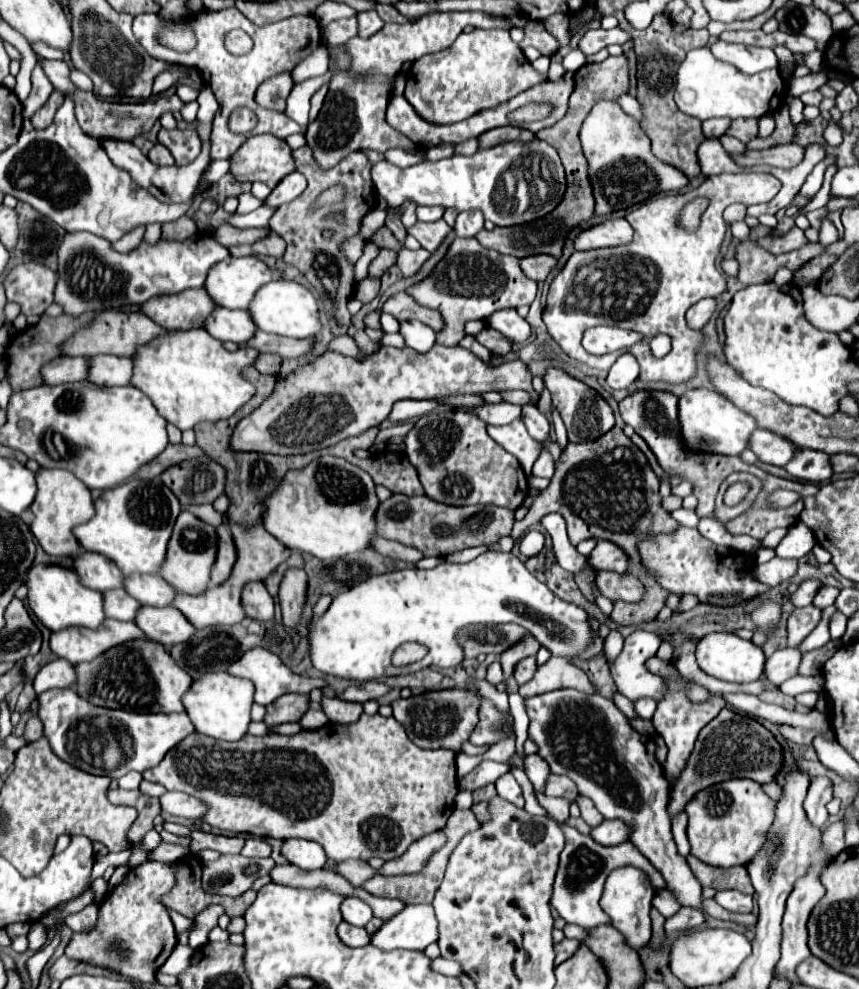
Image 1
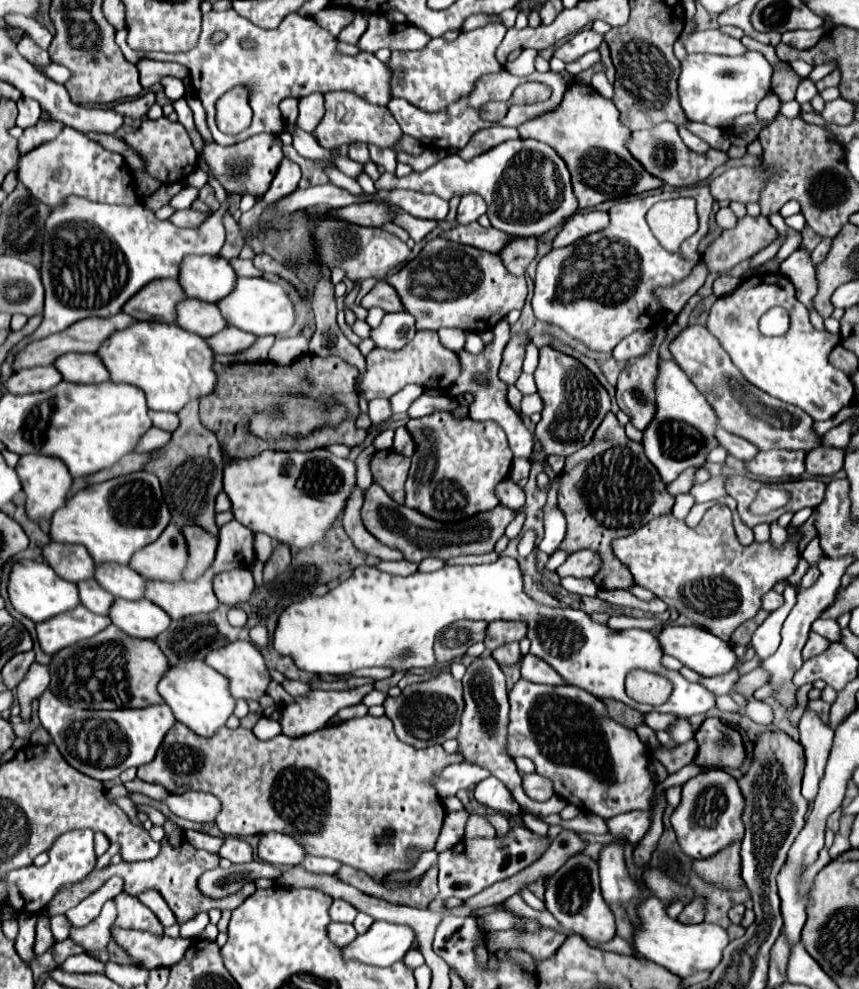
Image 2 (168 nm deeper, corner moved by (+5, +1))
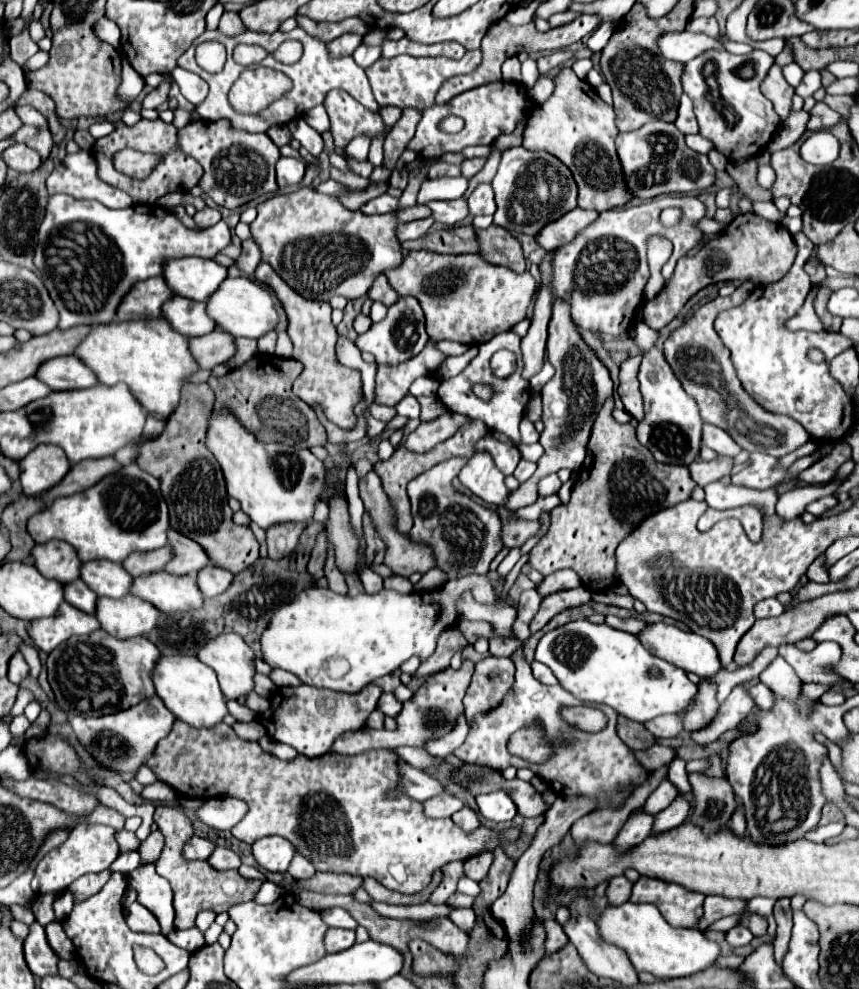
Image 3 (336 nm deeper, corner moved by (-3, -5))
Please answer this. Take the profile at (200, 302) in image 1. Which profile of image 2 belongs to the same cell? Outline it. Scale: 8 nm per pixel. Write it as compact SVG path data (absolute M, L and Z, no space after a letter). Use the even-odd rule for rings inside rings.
M153 280L141 288L129 302L125 302L123 312L135 320L149 322L175 322L175 306L185 298L177 280Z

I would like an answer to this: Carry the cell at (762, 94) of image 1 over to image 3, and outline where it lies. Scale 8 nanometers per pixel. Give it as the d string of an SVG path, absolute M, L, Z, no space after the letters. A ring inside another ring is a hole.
M709 50L685 64L683 90L695 104L699 134L709 138L715 148L729 160L739 160L755 154L755 140L759 140L757 144L769 142L779 126L779 116L773 112L771 102L759 90L769 72L769 66L773 66L773 56L765 54L763 50L753 50L745 56L737 56L725 50ZM709 80L715 82L715 92L711 92Z

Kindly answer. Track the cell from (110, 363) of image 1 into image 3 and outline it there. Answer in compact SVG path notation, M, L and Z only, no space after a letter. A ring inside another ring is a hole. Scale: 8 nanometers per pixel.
M61 356L45 362L37 372L37 378L49 384L53 390L77 390L99 384L97 374L85 366L77 356Z

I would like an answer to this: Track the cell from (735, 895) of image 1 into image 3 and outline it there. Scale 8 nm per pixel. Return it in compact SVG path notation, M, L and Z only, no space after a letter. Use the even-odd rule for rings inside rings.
M741 924L735 926L735 928L731 928L731 930L727 932L727 942L729 942L731 946L745 946L745 944L751 942L751 938L753 938L751 930L745 928L745 926L741 926Z

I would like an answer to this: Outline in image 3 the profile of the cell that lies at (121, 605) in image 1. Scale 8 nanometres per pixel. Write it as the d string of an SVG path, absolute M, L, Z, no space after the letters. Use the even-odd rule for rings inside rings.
M81 580L65 584L65 600L87 614L95 614L97 594L93 594L93 590L89 590L89 586L85 586L85 582Z

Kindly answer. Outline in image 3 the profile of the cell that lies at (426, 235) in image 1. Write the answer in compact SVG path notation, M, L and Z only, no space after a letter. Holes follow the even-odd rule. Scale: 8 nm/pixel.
M425 218L425 220L415 220L415 222L407 222L407 224L399 224L399 226L397 226L397 238L399 238L401 242L423 238L423 236L429 232L431 226L433 226L433 218Z

